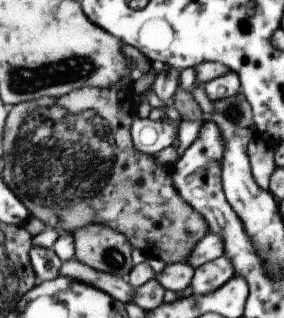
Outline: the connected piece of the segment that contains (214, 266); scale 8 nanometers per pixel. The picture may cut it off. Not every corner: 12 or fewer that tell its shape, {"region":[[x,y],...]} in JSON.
{"region":[[223,254],[194,270],[191,295],[207,295],[233,276]]}

